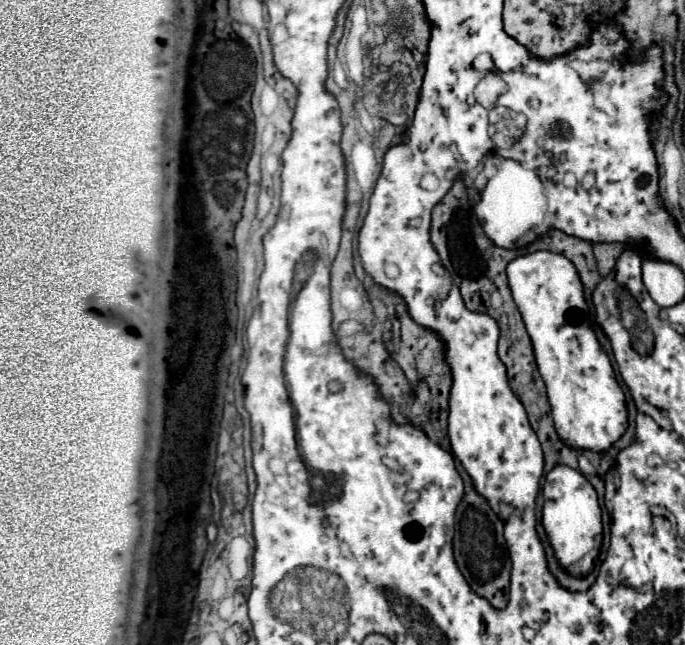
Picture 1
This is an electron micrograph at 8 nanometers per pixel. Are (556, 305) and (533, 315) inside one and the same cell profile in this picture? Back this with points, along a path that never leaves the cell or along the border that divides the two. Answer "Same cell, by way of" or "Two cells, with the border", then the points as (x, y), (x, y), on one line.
Same cell, by way of (556, 317)

